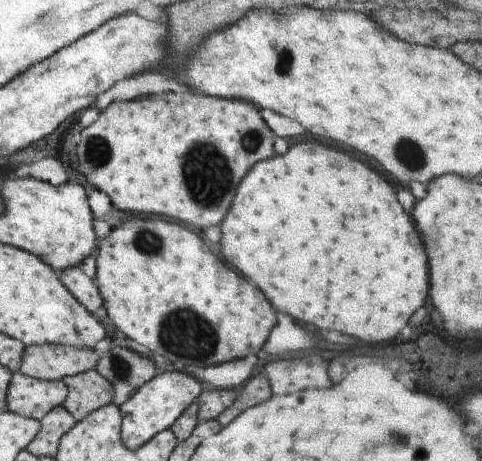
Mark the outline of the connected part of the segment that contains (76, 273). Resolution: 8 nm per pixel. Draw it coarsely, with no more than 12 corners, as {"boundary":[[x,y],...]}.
{"boundary":[[80,265],[62,271],[59,281],[89,311],[103,306],[94,279]]}

